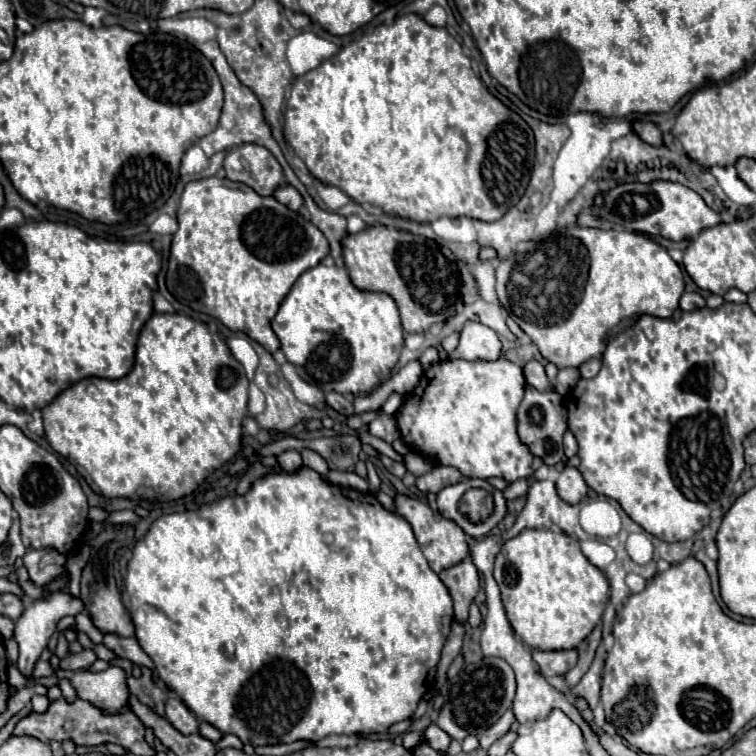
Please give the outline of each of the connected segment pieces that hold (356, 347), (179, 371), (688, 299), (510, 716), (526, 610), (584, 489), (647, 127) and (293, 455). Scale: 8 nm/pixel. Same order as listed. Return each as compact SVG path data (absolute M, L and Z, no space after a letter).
M318 263L296 279L290 293L280 303L276 317L272 319L272 329L280 339L286 359L296 367L296 373L306 383L322 391L336 391L342 395L370 393L384 383L390 377L392 367L398 363L404 345L404 333L394 299L386 293L356 289L344 267L324 263Z
M153 313L140 331L140 337L136 343L136 359L128 375L114 381L100 379L100 377L80 379L78 383L60 391L52 403L42 407L42 421L44 421L44 431L50 447L76 467L76 471L86 479L86 483L94 493L100 493L104 497L141 499L153 503L172 501L184 495L190 495L210 475L210 471L222 467L228 459L232 459L240 451L240 435L242 435L240 423L242 423L242 417L246 417L246 411L248 411L246 405L248 405L248 377L242 365L230 355L225 341L218 333L211 332L206 329L204 323L194 321L189 316L179 313Z
M684 293L684 295L680 297L680 309L682 309L682 311L700 309L700 307L704 307L704 305L706 305L706 301L704 301L704 297L702 297L700 293Z
M510 707L490 729L486 729L486 733L482 733L482 737L480 737L480 749L488 749L498 737L502 737L504 733L508 733L512 723L514 723L514 713L512 713L512 707Z
M524 529L514 539L506 541L494 567L496 583L502 591L502 603L512 629L532 649L574 649L602 619L604 605L608 601L608 579L594 567L580 551L580 543L566 533L554 533L548 529Z
M564 467L562 469L562 473L556 481L556 489L558 489L558 495L566 503L572 503L572 505L580 503L588 493L588 485L576 467Z
M634 121L632 131L646 143L650 145L662 145L662 133L654 123L644 123L644 121Z
M284 451L282 455L278 455L278 463L284 471L296 471L302 465L302 459L298 451Z

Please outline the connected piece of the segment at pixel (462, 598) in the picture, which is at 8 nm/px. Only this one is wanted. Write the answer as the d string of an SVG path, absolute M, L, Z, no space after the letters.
M466 557L458 565L444 569L440 573L440 581L448 587L450 597L454 601L454 619L458 623L466 623L468 607L480 589L480 579L478 571L474 569L474 563Z

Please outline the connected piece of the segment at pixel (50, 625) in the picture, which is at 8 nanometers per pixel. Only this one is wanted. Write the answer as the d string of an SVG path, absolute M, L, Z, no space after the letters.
M52 591L48 597L38 599L38 601L34 601L30 607L26 607L24 613L18 617L16 627L14 627L14 639L16 639L18 649L20 649L18 669L20 669L24 675L32 675L34 663L38 661L40 653L46 649L48 639L50 639L52 633L56 631L58 621L60 621L62 617L66 617L66 615L78 615L78 613L82 613L82 611L84 611L82 599L70 595L68 591Z

